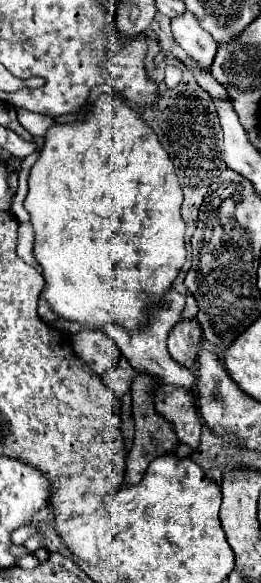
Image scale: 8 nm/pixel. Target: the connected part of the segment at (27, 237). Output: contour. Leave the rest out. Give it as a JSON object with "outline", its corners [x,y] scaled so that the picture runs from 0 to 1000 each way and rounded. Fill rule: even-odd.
{"outline":[[[77,383],[77,389],[69,389],[69,441],[92,444],[107,455],[123,455],[130,461],[153,465],[153,455],[146,455],[146,448],[130,444],[123,424],[130,424],[123,383]]]}

